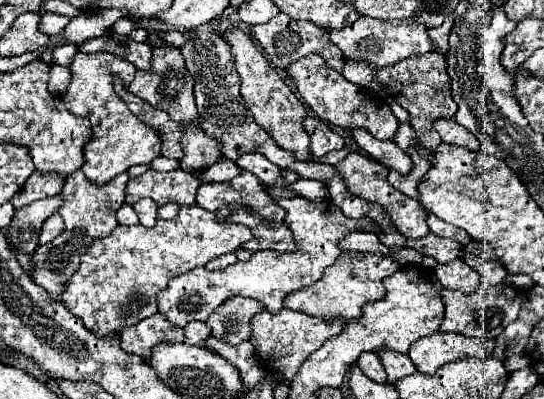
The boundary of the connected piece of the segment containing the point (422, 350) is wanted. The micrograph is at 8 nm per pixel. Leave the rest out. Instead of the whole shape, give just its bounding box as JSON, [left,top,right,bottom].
[409,333,495,375]

